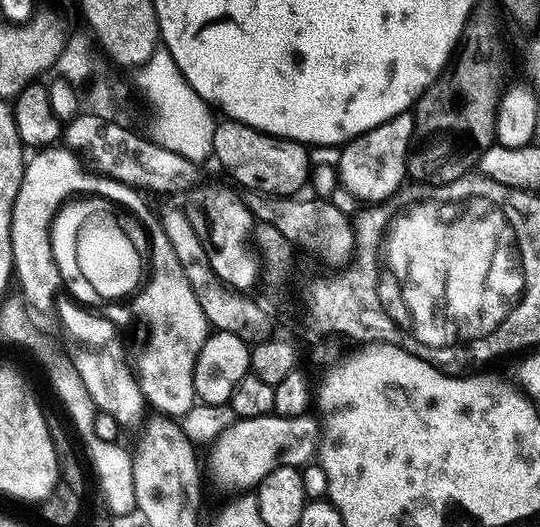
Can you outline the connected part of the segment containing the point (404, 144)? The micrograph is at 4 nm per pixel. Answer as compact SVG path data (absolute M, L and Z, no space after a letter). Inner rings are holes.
M402 112L388 122L380 122L372 130L360 134L354 140L341 145L336 164L336 176L358 200L377 202L386 200L402 188L402 179L408 176L408 157L412 152L414 118L410 112Z

